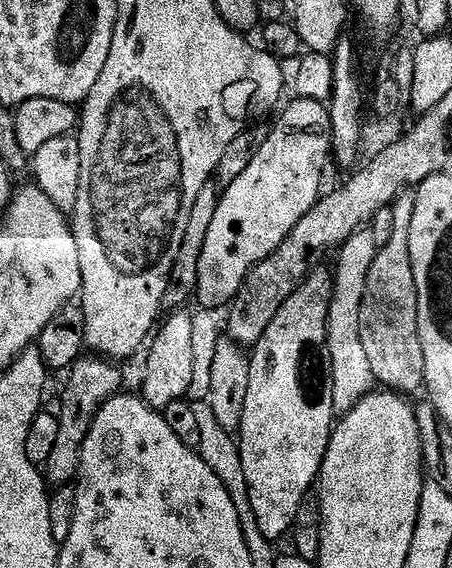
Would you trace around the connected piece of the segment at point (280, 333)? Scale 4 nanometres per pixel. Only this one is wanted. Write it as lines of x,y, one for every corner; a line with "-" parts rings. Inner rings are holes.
326,269
313,271
296,289
296,293
285,302
273,325
266,331
264,348
266,355
258,351
252,355
250,365
250,399
245,402
240,448
242,455
241,478
246,478
246,487
250,490
250,507
254,510
254,519
262,529
266,539
282,539
294,527
298,514
302,511
302,502
310,490
315,490
322,473
322,462
334,434
336,412
329,398
310,400
306,396
306,387
302,384
302,358
309,347
327,342
330,329
330,310
335,302
335,280

